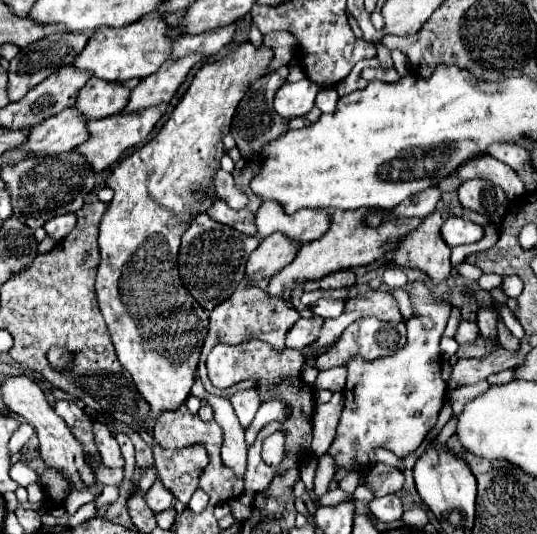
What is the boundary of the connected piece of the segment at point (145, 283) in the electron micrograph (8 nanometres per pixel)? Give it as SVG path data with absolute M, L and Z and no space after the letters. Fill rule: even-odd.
M247 41L237 45L225 59L203 65L195 73L189 89L179 99L159 133L149 143L125 157L107 179L107 185L115 191L115 197L109 203L109 211L103 215L99 227L101 263L97 267L95 293L117 349L117 357L131 373L137 391L141 397L145 397L153 415L179 409L191 395L199 355L209 333L209 311L203 309L187 289L183 289L177 273L181 235L191 217L205 213L211 207L215 197L213 175L219 169L219 159L225 151L223 131L229 131L237 103L243 99L251 83L267 73L271 59L273 49L265 45L255 47L251 41Z

